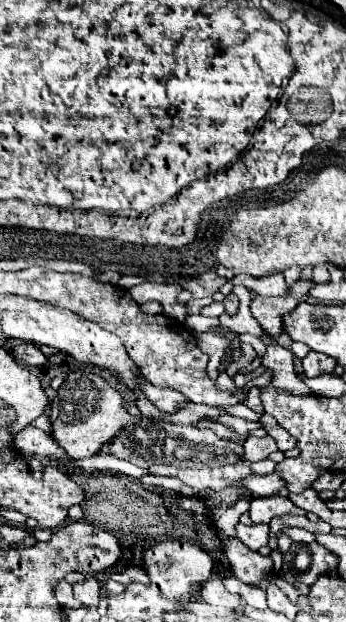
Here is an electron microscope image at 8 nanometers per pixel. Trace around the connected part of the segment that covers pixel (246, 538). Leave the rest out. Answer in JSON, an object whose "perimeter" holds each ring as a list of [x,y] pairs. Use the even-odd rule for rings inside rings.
{"perimeter":[[[237,524],[237,538],[251,550],[259,550],[269,542],[269,524]]]}

